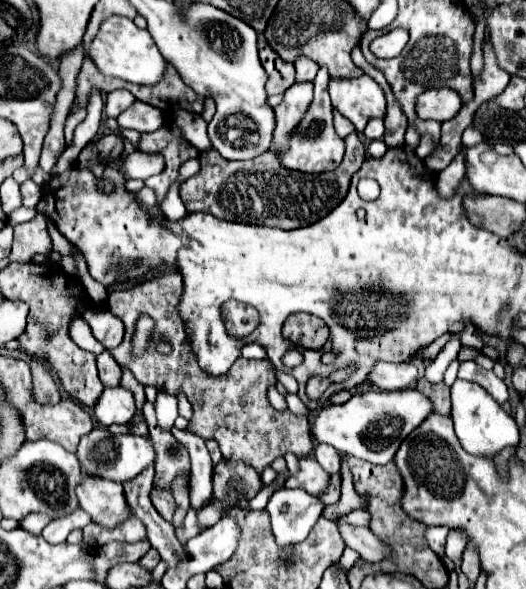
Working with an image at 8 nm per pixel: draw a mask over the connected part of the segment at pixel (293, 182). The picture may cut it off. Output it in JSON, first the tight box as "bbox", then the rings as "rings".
{"bbox":[181,132,365,230],"rings":[[[351,132],[347,136],[347,150],[341,166],[317,176],[281,166],[273,152],[265,152],[253,162],[233,162],[225,160],[217,150],[209,150],[203,152],[199,160],[201,172],[181,186],[181,198],[189,212],[209,212],[229,222],[293,230],[321,220],[345,198],[351,176],[365,160],[365,146],[357,138],[357,132]]]}

